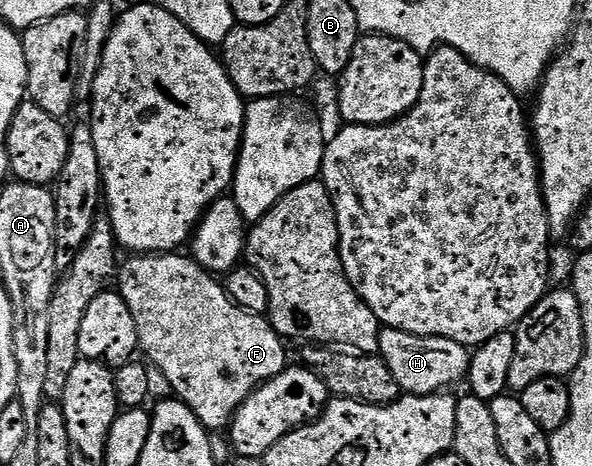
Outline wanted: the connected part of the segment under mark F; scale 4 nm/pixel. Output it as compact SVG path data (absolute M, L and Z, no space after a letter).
M163 252L161 254L144 254L141 256L130 256L126 263L121 263L120 269L116 274L116 290L121 294L124 304L128 304L128 312L132 312L132 320L136 320L136 332L138 333L138 345L141 353L146 353L149 365L160 368L164 372L167 387L176 395L178 401L184 403L197 416L207 431L225 431L234 420L234 414L244 404L244 400L257 386L275 378L280 371L287 369L286 346L281 334L274 331L273 326L263 315L249 314L242 310L238 305L226 295L226 287L209 270L205 270L201 264L195 262L193 257L182 255L182 252Z

